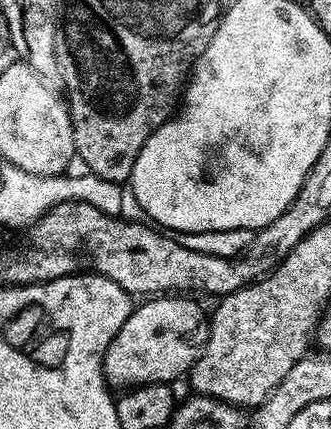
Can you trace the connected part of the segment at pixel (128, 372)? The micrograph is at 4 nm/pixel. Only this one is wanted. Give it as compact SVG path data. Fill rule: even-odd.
M170 293L165 297L150 297L145 301L139 302L142 303L133 308L131 310L130 316L128 317L128 321L124 321L124 325L118 332L116 333L116 337L112 342L108 345L108 349L106 350L106 356L104 357L104 361L102 362L102 372L104 373L104 377L106 378L107 384L111 388L114 389L129 389L131 387L144 387L148 383L165 383L167 385L173 384L175 381L173 379L178 379L187 374L190 368L193 367L194 363L197 361L199 355L202 353L202 347L206 343L206 338L208 337L208 333L210 332L210 320L208 318L208 311L205 311L204 308L201 307L200 304L197 303L197 298L194 297L183 297L178 293Z

